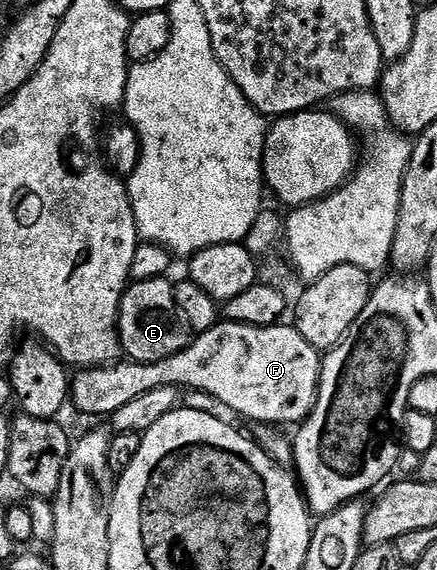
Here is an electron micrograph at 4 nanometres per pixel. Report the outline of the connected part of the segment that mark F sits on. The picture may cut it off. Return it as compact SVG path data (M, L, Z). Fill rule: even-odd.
M219 321L212 329L201 332L183 351L164 361L155 363L119 361L105 367L79 370L73 376L70 385L70 399L86 415L109 417L116 413L116 409L124 409L124 405L136 401L136 397L144 397L144 393L152 389L191 387L194 391L203 391L204 394L211 395L228 410L235 411L236 414L243 415L254 423L262 423L258 425L280 425L276 423L301 425L310 416L316 403L323 356L315 347L308 345L308 341L304 341L297 327L282 326L253 327L247 323Z

